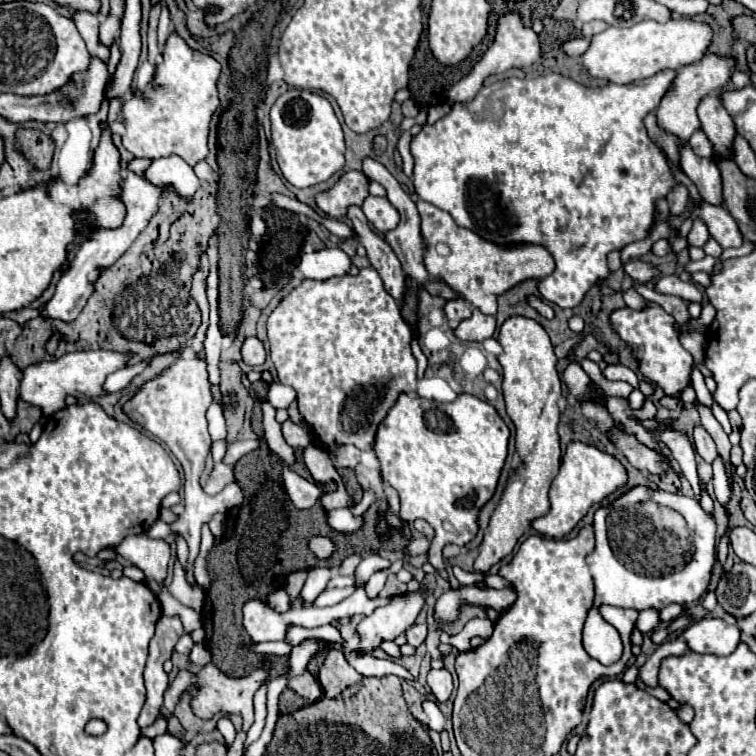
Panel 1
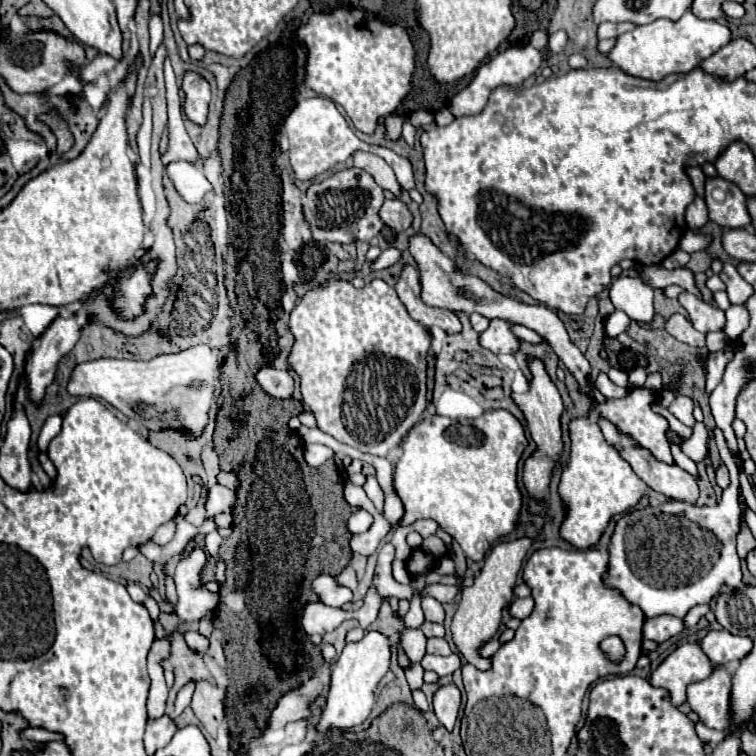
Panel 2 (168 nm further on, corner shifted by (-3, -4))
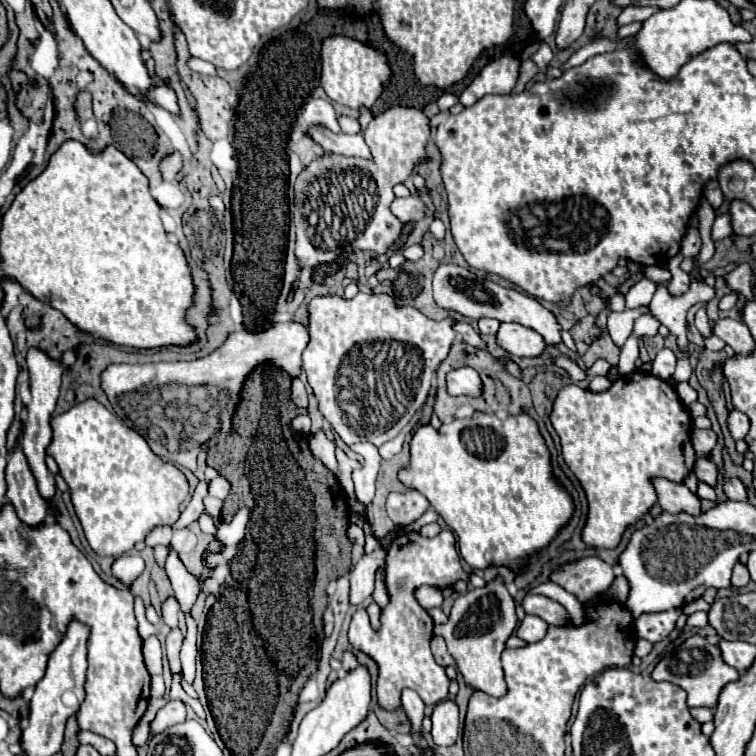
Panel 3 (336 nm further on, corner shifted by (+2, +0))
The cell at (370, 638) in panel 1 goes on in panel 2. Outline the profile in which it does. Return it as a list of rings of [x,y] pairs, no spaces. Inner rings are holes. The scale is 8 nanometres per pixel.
[[[370,631],[364,635],[360,643],[348,643],[344,647],[332,671],[332,687],[328,703],[316,723],[318,735],[328,735],[332,731],[350,731],[368,719],[374,707],[376,685],[388,673],[390,655],[392,655],[392,643],[380,631]]]

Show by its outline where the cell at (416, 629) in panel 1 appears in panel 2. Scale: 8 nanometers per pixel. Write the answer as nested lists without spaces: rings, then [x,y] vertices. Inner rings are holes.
[[[432,637],[432,639],[428,639],[428,653],[432,653],[432,655],[450,655],[452,653],[452,649],[450,649],[450,645],[446,643],[446,639],[436,639],[436,637]]]

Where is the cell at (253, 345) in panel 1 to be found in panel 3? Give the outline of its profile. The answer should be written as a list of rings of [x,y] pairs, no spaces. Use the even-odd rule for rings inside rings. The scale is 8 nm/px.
[[[291,379],[291,401],[297,407],[307,407],[307,391],[299,379]]]

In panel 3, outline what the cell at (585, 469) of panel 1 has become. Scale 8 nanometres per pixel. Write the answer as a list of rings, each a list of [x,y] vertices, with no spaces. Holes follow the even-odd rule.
[[[633,371],[613,381],[611,389],[605,393],[591,393],[589,389],[567,385],[555,399],[551,423],[561,439],[563,459],[587,495],[589,511],[585,527],[581,529],[581,539],[591,547],[617,547],[625,527],[641,519],[655,505],[657,495],[651,479],[667,477],[671,481],[683,481],[695,463],[695,451],[691,445],[691,417],[675,387],[655,375]]]

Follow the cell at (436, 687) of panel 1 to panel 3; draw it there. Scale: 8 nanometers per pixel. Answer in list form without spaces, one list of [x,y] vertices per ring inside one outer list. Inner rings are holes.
[[[445,699],[441,703],[437,703],[433,707],[431,713],[431,721],[433,721],[433,741],[439,747],[449,747],[455,743],[457,733],[459,733],[459,711],[453,699]]]

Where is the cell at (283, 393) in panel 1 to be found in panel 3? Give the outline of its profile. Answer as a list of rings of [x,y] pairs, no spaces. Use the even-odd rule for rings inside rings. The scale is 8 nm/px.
[[[319,429],[317,433],[311,433],[315,437],[309,439],[309,449],[311,453],[335,475],[339,475],[339,467],[337,467],[337,459],[335,459],[335,445],[331,443],[331,439],[327,439],[325,429]]]

